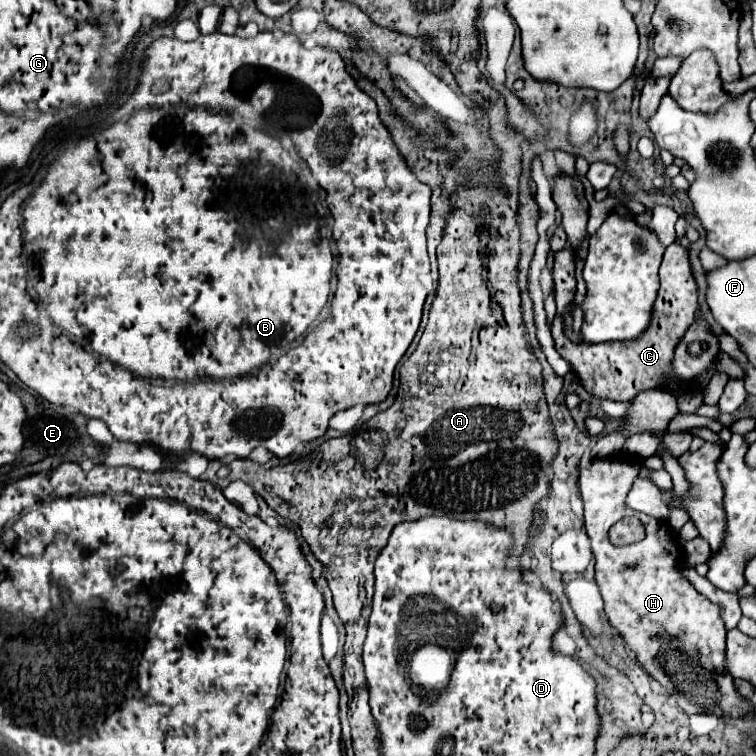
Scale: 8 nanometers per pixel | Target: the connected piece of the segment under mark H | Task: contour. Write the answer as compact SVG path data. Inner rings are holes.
M617 453L617 455L611 455L611 457L607 457L607 459L595 459L589 469L581 469L581 473L579 473L581 501L583 501L583 507L585 507L585 513L583 513L583 515L585 515L585 529L587 529L587 535L589 535L589 539L591 539L591 549L593 549L593 555L595 555L595 581L597 581L597 585L599 585L599 591L601 591L601 597L603 597L603 603L605 603L605 615L607 615L609 623L625 637L625 641L627 641L627 643L631 645L631 649L637 653L637 657L639 657L639 661L643 663L643 667L647 667L647 671L649 671L667 691L679 691L681 695L685 695L685 697L689 699L689 703L703 707L703 711L707 711L707 713L729 715L733 707L741 707L745 713L749 713L749 711L753 711L753 705L751 705L749 701L745 701L745 699L739 697L739 693L737 693L735 687L733 687L733 677L729 677L729 675L723 671L723 661L725 661L725 635L727 635L727 631L725 631L723 621L721 621L721 617L719 617L719 607L713 605L711 601L707 601L703 595L699 595L699 593L695 591L695 587L679 575L679 571L681 571L681 551L679 551L679 545L675 547L673 535L671 535L671 531L669 531L669 525L667 525L667 523L661 523L659 519L653 519L653 517L649 517L649 515L645 515L645 513L633 511L633 509L629 509L629 507L625 505L627 493L629 493L629 489L631 489L633 483L611 483L611 475L637 475L637 471L639 471L639 469L637 469L637 465L635 465L633 459L629 459L627 455ZM627 515L635 515L635 517L645 525L645 533L647 533L647 535L645 535L645 539L639 541L637 545L613 547L613 545L609 543L609 535L607 535L609 527L607 527L607 523L613 523L613 525L615 525L619 519L623 519L623 517L627 517Z

